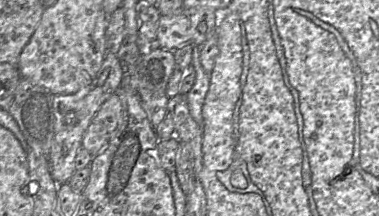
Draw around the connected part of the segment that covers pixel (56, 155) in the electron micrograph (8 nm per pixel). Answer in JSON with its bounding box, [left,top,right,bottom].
[49,52,124,184]

